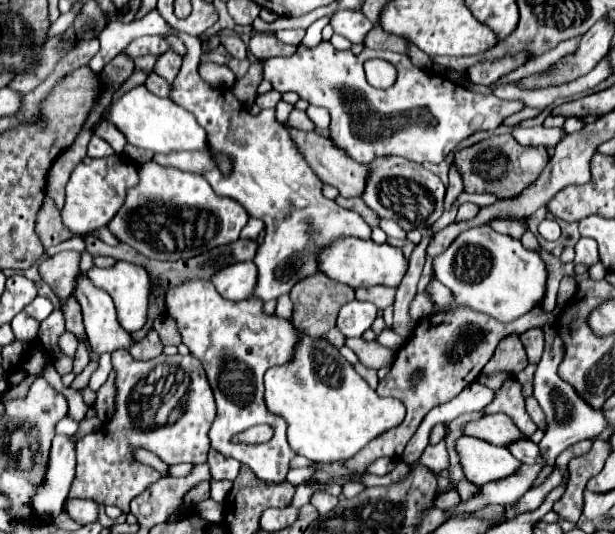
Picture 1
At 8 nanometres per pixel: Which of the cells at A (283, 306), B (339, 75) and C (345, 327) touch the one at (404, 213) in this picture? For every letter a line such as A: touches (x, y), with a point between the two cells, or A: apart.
A: apart
B: touches (396, 155)
C: apart

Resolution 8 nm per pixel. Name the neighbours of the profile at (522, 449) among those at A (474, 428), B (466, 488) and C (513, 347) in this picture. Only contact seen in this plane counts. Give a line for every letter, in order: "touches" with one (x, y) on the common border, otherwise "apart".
A: touches (517, 440)
B: apart
C: apart

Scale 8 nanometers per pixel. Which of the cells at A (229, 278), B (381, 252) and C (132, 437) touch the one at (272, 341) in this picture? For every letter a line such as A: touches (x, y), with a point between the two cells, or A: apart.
A: touches (227, 298)
B: apart
C: touches (212, 393)

